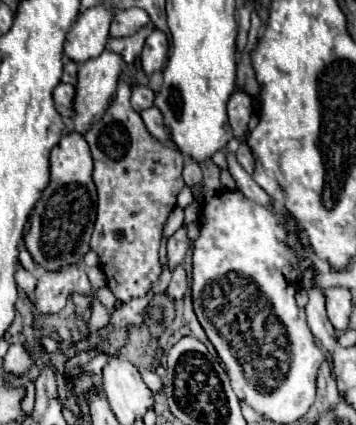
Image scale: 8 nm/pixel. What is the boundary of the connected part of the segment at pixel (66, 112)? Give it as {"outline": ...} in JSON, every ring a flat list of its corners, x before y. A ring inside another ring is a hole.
{"outline":[[58,84,54,90,54,104,56,110,64,116,64,118,74,118,74,110,72,110,72,102,76,96,76,88,72,84]]}

